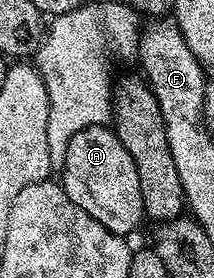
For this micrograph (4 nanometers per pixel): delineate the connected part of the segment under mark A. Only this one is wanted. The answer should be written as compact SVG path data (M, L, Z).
M90 124L88 128L82 128L77 134L73 134L73 138L67 143L62 160L68 174L87 191L72 191L71 201L81 210L88 212L94 220L101 222L101 226L125 238L129 230L144 223L139 168L133 162L129 150L125 150L114 127Z

